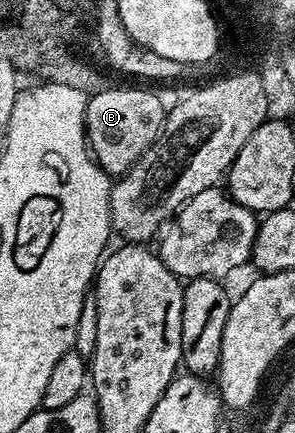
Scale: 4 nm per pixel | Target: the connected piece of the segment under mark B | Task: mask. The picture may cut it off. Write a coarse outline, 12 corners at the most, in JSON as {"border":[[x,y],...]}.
{"border":[[146,88],[86,102],[86,139],[123,176],[160,134],[168,108]]}

